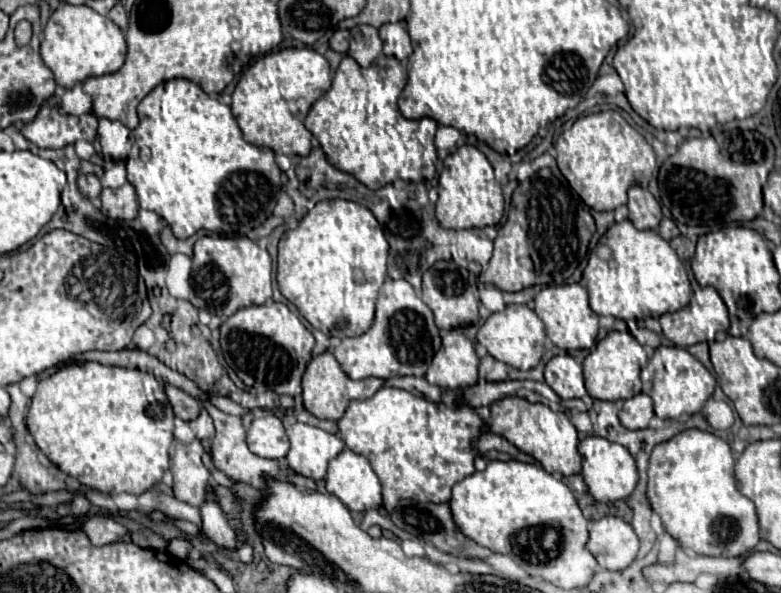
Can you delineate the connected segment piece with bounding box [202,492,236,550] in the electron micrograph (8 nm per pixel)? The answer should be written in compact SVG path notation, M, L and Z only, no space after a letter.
M208 492L206 502L202 504L202 532L218 546L236 550L236 534L230 528L224 512L216 504L216 498L212 492Z

